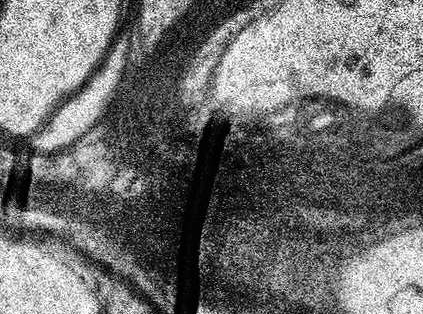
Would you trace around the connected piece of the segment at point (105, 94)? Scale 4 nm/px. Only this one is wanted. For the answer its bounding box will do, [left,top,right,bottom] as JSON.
[30,29,131,155]

